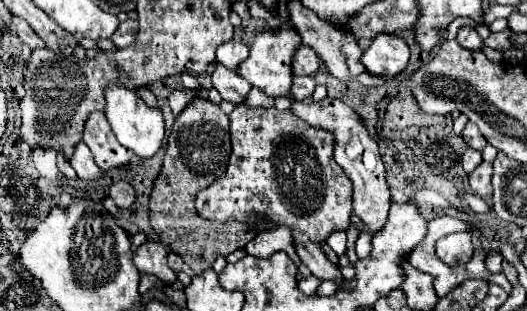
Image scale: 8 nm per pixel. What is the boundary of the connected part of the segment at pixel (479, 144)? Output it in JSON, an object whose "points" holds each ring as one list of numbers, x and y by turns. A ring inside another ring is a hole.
{"points":[[468,122,466,128,462,130,462,138,464,138,464,142,466,142,470,148,474,148,474,150,482,150,482,148,488,144,486,138,480,134,478,126,472,124,472,122]]}

